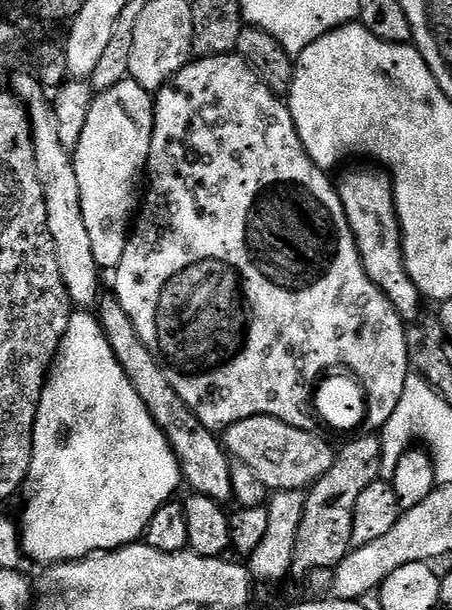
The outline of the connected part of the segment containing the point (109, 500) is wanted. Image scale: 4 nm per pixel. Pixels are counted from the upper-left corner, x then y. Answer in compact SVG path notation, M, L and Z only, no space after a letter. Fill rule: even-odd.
M90 312L71 313L68 320L68 328L58 345L58 354L54 358L54 365L50 377L46 380L46 386L42 389L38 415L34 425L34 447L32 448L32 460L30 461L30 476L28 479L28 491L30 499L26 502L26 511L20 518L20 537L22 539L22 553L27 559L34 562L46 562L45 564L61 564L64 562L77 562L80 558L86 558L89 554L95 554L101 550L119 550L122 546L135 545L145 535L152 516L164 503L171 501L178 490L178 485L183 485L182 469L178 463L178 457L174 455L174 449L164 436L162 429L156 424L156 420L148 412L144 400L136 396L136 388L132 388L132 380L124 376L124 368L116 358L116 352L112 352L112 344L108 342L102 325L97 317Z

